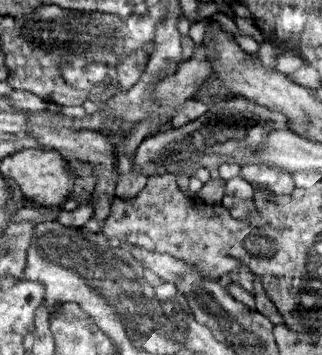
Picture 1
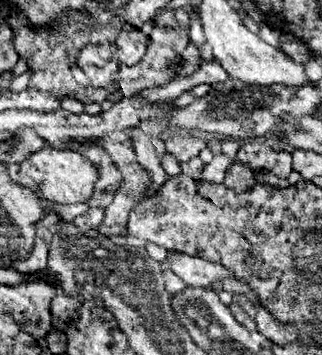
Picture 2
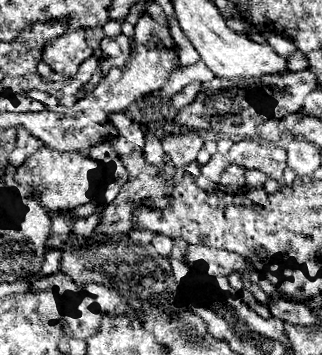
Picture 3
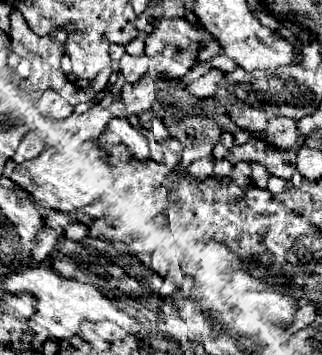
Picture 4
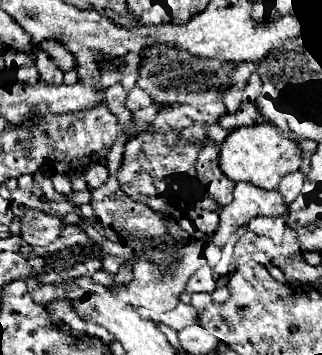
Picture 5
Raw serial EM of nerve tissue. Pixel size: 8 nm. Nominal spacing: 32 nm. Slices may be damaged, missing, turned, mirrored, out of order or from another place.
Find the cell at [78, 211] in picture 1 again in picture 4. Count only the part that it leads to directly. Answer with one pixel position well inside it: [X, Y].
[75, 232]

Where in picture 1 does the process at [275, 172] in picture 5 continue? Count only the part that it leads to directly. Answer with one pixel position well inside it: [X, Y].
[41, 176]

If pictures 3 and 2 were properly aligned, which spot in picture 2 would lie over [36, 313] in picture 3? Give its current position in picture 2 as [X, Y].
[19, 307]

